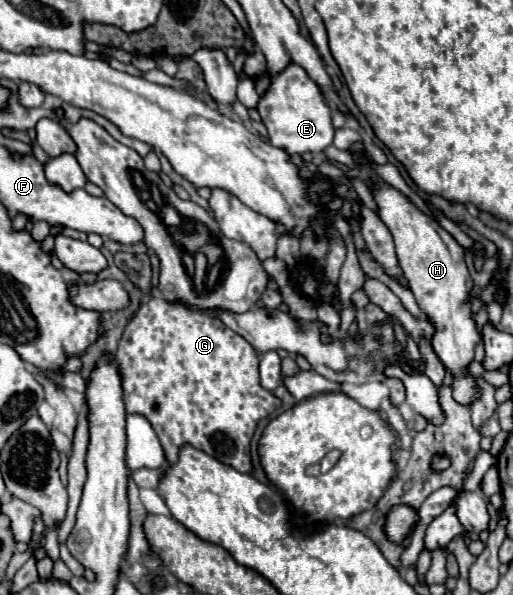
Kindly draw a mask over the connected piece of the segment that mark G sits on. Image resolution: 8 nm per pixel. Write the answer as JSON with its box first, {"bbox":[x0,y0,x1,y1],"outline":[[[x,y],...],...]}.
{"bbox":[116,298,282,474],"outline":[[[152,298],[140,306],[138,314],[128,322],[116,352],[118,368],[122,368],[122,392],[128,414],[142,414],[154,426],[164,456],[172,464],[172,452],[184,444],[206,452],[208,456],[236,468],[238,472],[252,474],[250,440],[262,418],[272,414],[282,402],[270,390],[260,386],[258,352],[236,332],[226,328],[218,318],[202,312],[174,306],[162,298]]]}

